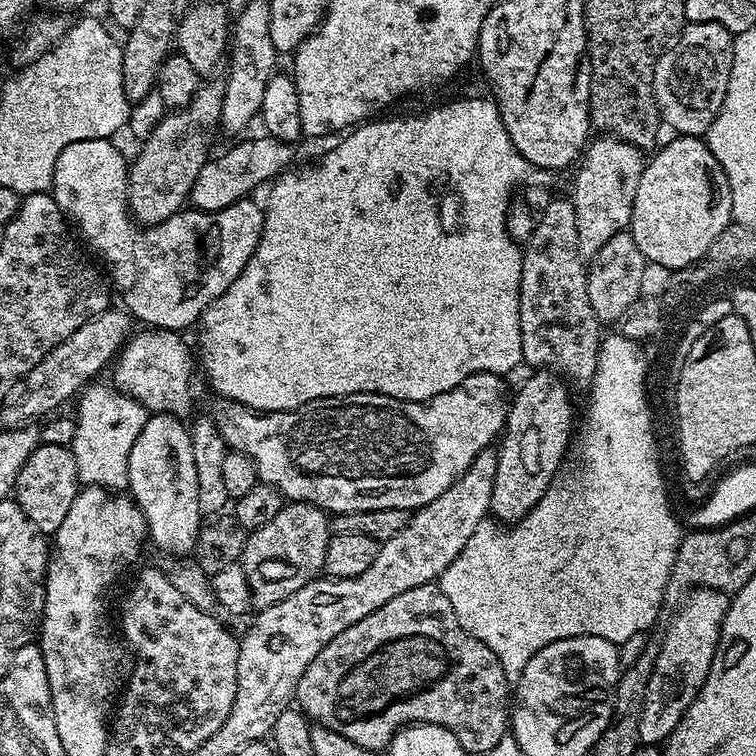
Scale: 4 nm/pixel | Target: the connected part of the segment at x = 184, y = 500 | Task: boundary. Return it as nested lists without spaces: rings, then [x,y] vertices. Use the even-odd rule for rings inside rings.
[[[170,412],[149,415],[134,450],[130,450],[128,487],[140,513],[144,515],[146,536],[168,552],[169,557],[184,558],[195,553],[196,539],[202,527],[198,506],[198,470],[194,470],[194,446],[190,442],[189,425]]]

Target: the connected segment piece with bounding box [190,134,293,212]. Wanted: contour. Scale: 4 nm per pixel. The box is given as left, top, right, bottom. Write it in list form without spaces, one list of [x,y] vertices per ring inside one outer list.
[[[267,134],[261,137],[261,140],[244,140],[241,144],[234,145],[229,152],[222,153],[217,160],[215,157],[205,162],[202,170],[198,170],[198,178],[194,178],[192,187],[190,204],[195,211],[217,212],[234,202],[251,197],[252,191],[259,184],[267,185],[275,181],[293,163],[287,143],[274,140]]]

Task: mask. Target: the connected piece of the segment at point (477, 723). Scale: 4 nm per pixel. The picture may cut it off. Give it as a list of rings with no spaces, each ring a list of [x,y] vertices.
[[[435,583],[414,586],[414,590],[406,590],[406,594],[398,594],[398,598],[390,598],[386,606],[374,610],[374,614],[366,614],[362,622],[354,622],[354,626],[342,630],[342,634],[338,634],[338,638],[330,641],[322,650],[322,654],[318,654],[318,658],[314,658],[310,666],[306,666],[306,674],[302,674],[298,682],[294,700],[309,721],[315,722],[321,728],[334,730],[334,734],[340,734],[342,738],[354,742],[354,746],[362,746],[374,754],[379,753],[379,748],[380,751],[387,749],[392,736],[401,728],[407,728],[409,724],[437,724],[448,728],[456,735],[458,742],[468,754],[472,752],[483,754],[486,750],[490,750],[510,728],[510,682],[502,670],[502,662],[498,662],[498,654],[494,654],[490,646],[478,642],[478,638],[471,636],[460,625],[454,614],[454,606],[450,606],[450,598],[446,598],[446,594]]]

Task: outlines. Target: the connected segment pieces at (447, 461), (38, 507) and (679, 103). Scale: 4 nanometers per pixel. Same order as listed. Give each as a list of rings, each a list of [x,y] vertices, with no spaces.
[[[479,372],[473,376],[467,376],[463,384],[459,384],[454,390],[438,394],[434,398],[425,400],[395,400],[389,396],[383,396],[377,392],[359,392],[349,396],[331,396],[325,400],[315,401],[303,408],[296,408],[293,412],[255,412],[253,408],[247,408],[239,404],[237,400],[219,401],[214,419],[218,430],[222,434],[225,444],[233,452],[241,452],[252,461],[256,468],[256,474],[261,484],[269,484],[276,487],[285,501],[304,501],[324,509],[328,514],[341,512],[365,512],[366,510],[394,510],[395,508],[407,508],[415,510],[425,508],[438,494],[446,494],[454,481],[462,475],[470,466],[470,462],[480,452],[489,451],[494,441],[503,433],[508,418],[509,401],[504,401],[504,384],[499,375],[494,372]]]
[[[40,444],[32,451],[17,476],[14,499],[38,531],[54,534],[58,526],[62,526],[66,514],[70,514],[70,506],[81,487],[71,447]]]
[[[685,23],[676,37],[656,62],[654,70],[654,94],[660,107],[660,119],[681,136],[703,137],[718,118],[732,69],[732,37],[720,24]]]

